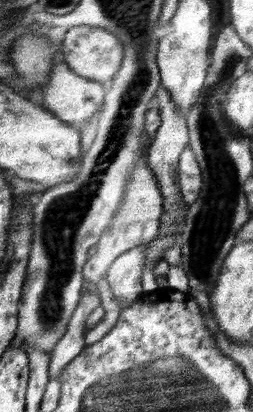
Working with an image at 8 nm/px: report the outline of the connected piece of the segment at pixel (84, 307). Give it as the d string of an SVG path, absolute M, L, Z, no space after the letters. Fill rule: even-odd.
M84 292L79 306L71 315L70 325L58 345L52 349L49 361L49 377L61 375L63 369L75 357L78 357L85 348L85 323L88 316L101 305L100 296L94 296L92 293Z

